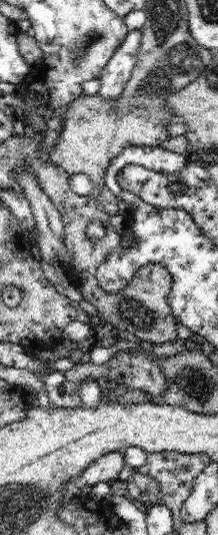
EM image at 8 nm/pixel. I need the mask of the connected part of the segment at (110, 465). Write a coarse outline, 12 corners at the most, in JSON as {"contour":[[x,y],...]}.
{"contour":[[123,451],[95,459],[79,486],[117,480],[127,466]]}

